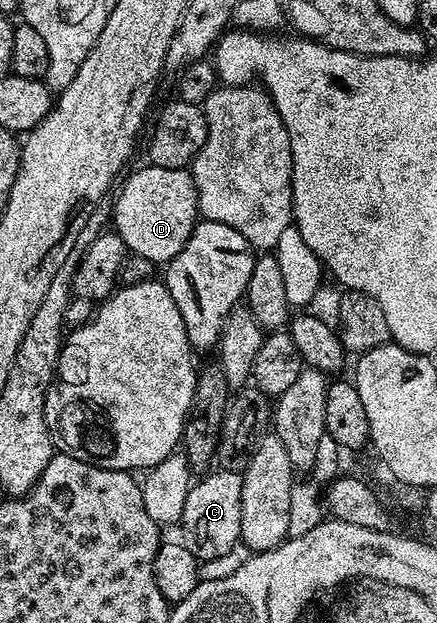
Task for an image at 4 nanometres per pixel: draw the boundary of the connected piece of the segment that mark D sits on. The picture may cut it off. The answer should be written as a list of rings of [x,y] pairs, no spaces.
[[[144,165],[125,179],[119,196],[113,202],[115,234],[121,237],[130,254],[148,258],[156,265],[170,263],[181,249],[185,249],[185,241],[189,241],[201,219],[197,189],[190,170]]]

